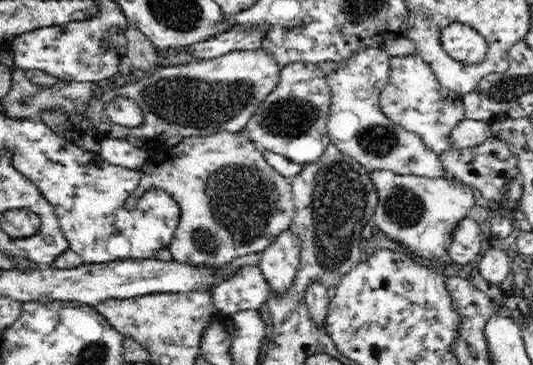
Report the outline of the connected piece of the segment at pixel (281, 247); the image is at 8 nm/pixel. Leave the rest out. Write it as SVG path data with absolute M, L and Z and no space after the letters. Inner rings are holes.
M289 228L283 230L259 256L259 266L272 290L283 292L293 284L300 265L303 242Z

